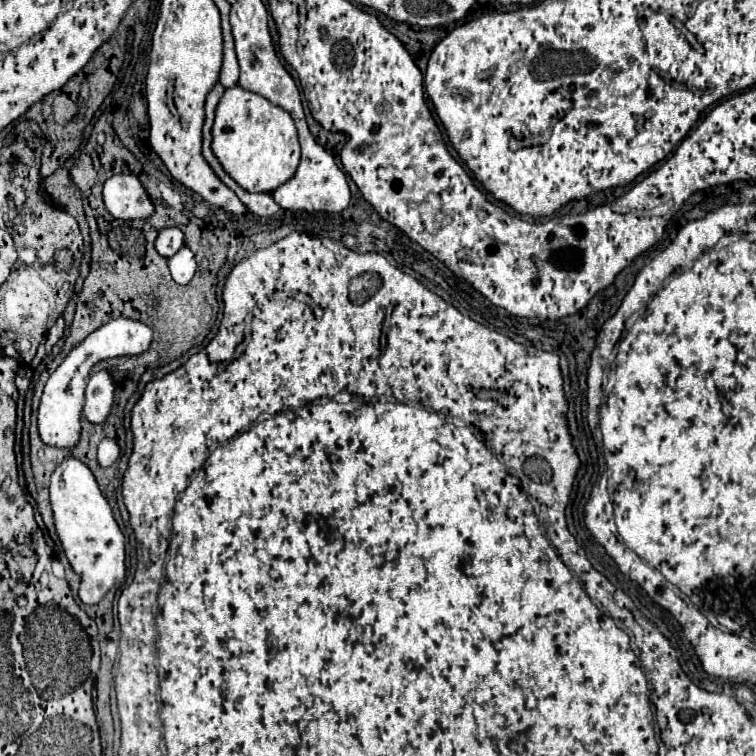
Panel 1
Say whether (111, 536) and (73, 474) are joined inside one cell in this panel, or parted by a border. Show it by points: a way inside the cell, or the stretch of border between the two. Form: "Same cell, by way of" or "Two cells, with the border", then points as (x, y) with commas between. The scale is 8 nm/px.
Same cell, by way of (97, 533)

